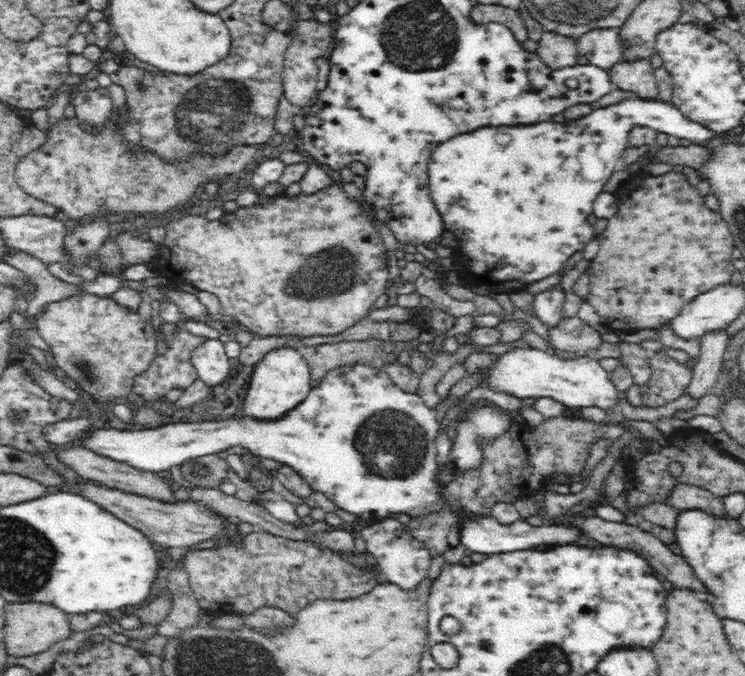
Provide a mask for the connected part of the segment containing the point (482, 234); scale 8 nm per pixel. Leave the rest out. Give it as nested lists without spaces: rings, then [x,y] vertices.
[[[637,97],[624,99],[613,105],[606,107],[600,107],[594,109],[590,114],[586,116],[580,116],[574,120],[568,120],[564,124],[564,120],[556,120],[556,122],[537,122],[536,124],[524,124],[524,126],[498,126],[498,128],[480,128],[480,130],[474,130],[470,134],[460,134],[456,138],[451,138],[450,142],[444,142],[442,146],[438,146],[438,150],[434,150],[432,154],[432,160],[428,164],[428,176],[430,176],[430,188],[429,192],[432,194],[432,200],[434,201],[434,208],[440,213],[442,221],[444,221],[444,228],[446,231],[450,231],[454,235],[456,240],[455,262],[458,263],[458,267],[454,270],[454,273],[458,274],[458,277],[462,280],[466,280],[466,284],[474,284],[474,286],[484,286],[489,292],[516,292],[517,289],[524,290],[528,284],[534,284],[538,280],[544,280],[548,276],[558,272],[564,262],[570,258],[573,254],[578,254],[578,251],[586,246],[586,242],[590,242],[590,238],[594,238],[594,226],[590,226],[590,222],[586,222],[586,218],[590,218],[590,212],[592,212],[592,202],[604,192],[604,184],[610,180],[610,176],[616,172],[616,170],[622,165],[622,154],[629,146],[629,136],[638,127],[650,127],[650,129],[656,132],[664,132],[664,134],[670,134],[670,136],[678,136],[678,138],[686,139],[694,144],[705,144],[707,141],[720,135],[711,131],[710,129],[699,125],[698,123],[690,120],[678,106],[671,102],[664,102],[656,99],[640,99]]]

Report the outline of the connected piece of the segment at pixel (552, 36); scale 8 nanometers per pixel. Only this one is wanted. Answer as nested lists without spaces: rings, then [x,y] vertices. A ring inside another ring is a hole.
[[[543,32],[535,54],[550,69],[560,70],[577,64],[579,55],[575,40],[556,33]]]

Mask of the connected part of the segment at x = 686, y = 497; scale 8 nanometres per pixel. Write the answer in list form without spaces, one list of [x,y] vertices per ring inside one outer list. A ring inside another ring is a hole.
[[[678,483],[669,496],[669,504],[680,511],[702,510],[718,517],[729,518],[725,504],[720,497],[694,485]]]

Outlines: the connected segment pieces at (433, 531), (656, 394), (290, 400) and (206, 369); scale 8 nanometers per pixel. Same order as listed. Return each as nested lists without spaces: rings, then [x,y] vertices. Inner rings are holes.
[[[450,507],[435,515],[411,519],[406,530],[413,538],[424,543],[430,558],[443,555],[460,545],[461,524]]]
[[[664,352],[650,354],[650,380],[640,388],[643,407],[658,408],[675,403],[689,387],[692,370]]]
[[[277,348],[271,350],[254,365],[247,396],[244,400],[244,417],[258,422],[278,422],[300,406],[310,396],[311,372],[306,359],[298,349]]]
[[[217,338],[208,339],[192,352],[191,361],[200,380],[208,387],[220,386],[230,378],[230,360],[226,356],[223,342]]]

